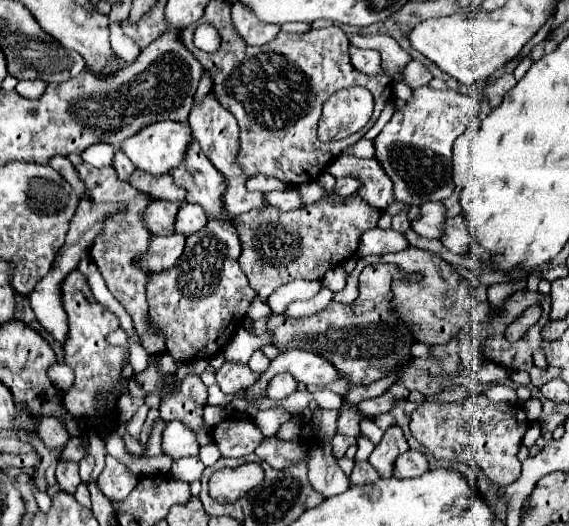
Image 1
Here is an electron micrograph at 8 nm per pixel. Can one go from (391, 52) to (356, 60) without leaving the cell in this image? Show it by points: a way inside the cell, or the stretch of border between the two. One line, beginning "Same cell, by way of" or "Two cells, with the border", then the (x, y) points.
Two cells, with the border (350, 47), (357, 47), (357, 49), (372, 49), (379, 51), (382, 57), (382, 68), (384, 69), (385, 75)

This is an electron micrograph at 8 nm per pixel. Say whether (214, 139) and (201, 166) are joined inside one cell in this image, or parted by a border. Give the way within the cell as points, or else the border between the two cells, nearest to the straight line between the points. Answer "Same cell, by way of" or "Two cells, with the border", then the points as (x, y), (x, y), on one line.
Two cells, with the border (193, 139), (199, 142), (205, 157), (211, 160), (215, 169), (219, 170), (219, 173), (221, 173), (226, 181), (226, 193), (223, 193), (223, 200)

